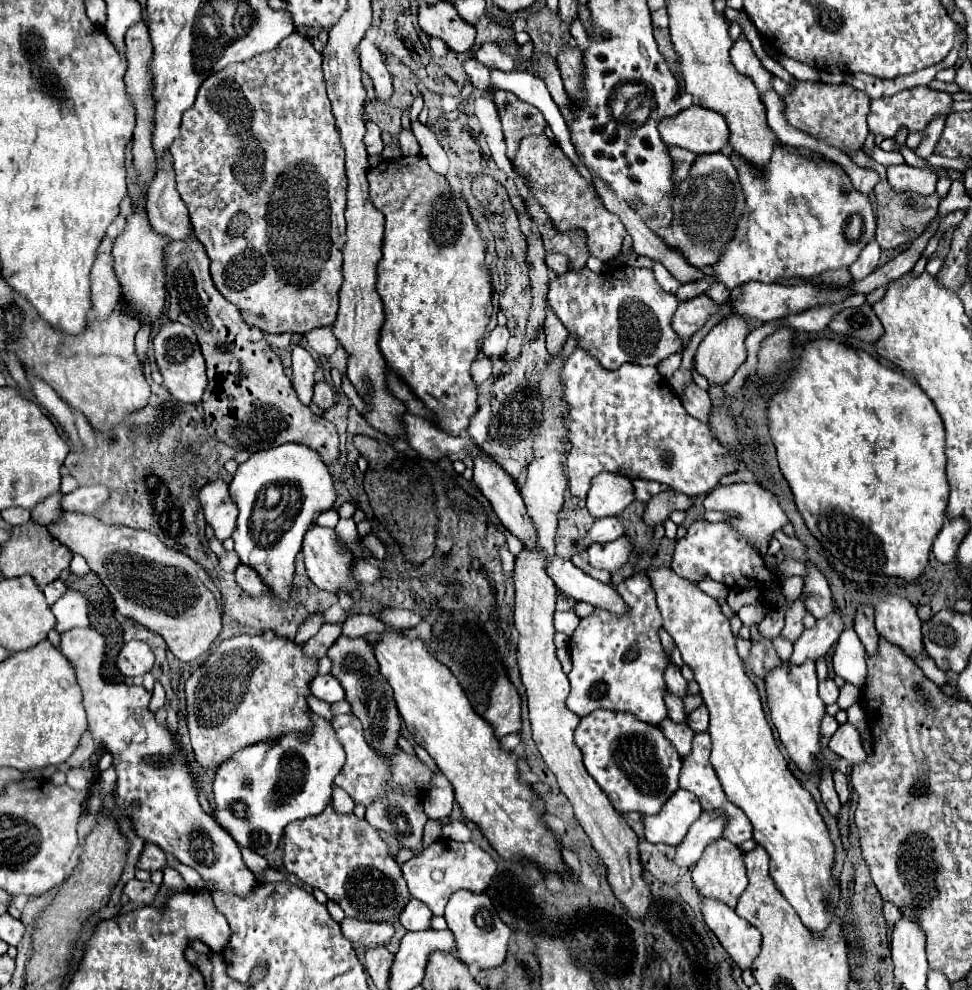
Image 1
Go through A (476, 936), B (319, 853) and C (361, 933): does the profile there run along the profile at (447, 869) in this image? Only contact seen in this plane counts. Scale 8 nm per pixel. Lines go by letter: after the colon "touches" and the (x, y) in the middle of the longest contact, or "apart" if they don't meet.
A: touches (456, 891)
B: touches (405, 882)
C: apart

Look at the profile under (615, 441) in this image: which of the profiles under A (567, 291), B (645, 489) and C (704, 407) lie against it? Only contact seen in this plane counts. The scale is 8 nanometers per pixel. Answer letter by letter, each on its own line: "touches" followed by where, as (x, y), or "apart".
A: touches (619, 366)
B: touches (652, 481)
C: touches (688, 413)

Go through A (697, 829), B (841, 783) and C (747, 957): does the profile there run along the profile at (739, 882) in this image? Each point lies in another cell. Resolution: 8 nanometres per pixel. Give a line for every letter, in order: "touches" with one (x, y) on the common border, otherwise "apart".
A: touches (706, 848)
B: apart
C: touches (720, 900)

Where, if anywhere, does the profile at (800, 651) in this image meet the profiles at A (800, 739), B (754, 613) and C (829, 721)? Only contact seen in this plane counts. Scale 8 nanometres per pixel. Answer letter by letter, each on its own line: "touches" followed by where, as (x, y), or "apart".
A: touches (800, 663)
B: apart
C: apart

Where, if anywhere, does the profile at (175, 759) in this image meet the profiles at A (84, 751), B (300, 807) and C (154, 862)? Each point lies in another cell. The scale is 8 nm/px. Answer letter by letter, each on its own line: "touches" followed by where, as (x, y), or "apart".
A: touches (93, 738)
B: touches (226, 831)
C: touches (157, 845)

